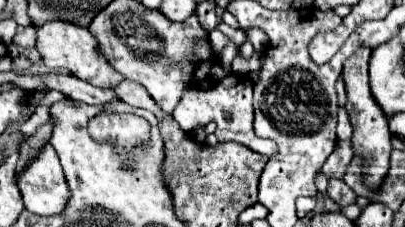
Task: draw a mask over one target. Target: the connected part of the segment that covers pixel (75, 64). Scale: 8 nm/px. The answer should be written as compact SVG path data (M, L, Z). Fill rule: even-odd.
M51 20L41 26L35 26L35 30L37 30L35 48L41 54L41 58L49 70L69 70L73 76L77 76L93 86L99 86L99 88L115 88L123 80L123 76L119 72L115 72L107 64L105 58L95 54L97 40L87 28L69 24L65 20Z

